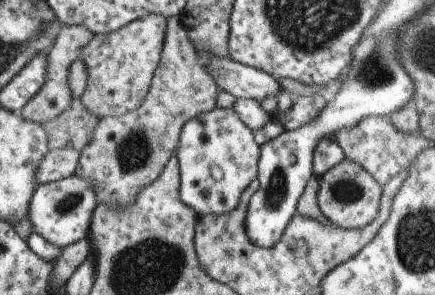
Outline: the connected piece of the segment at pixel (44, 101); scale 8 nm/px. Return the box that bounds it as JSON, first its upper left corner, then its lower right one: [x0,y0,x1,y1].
[20,25,93,125]

